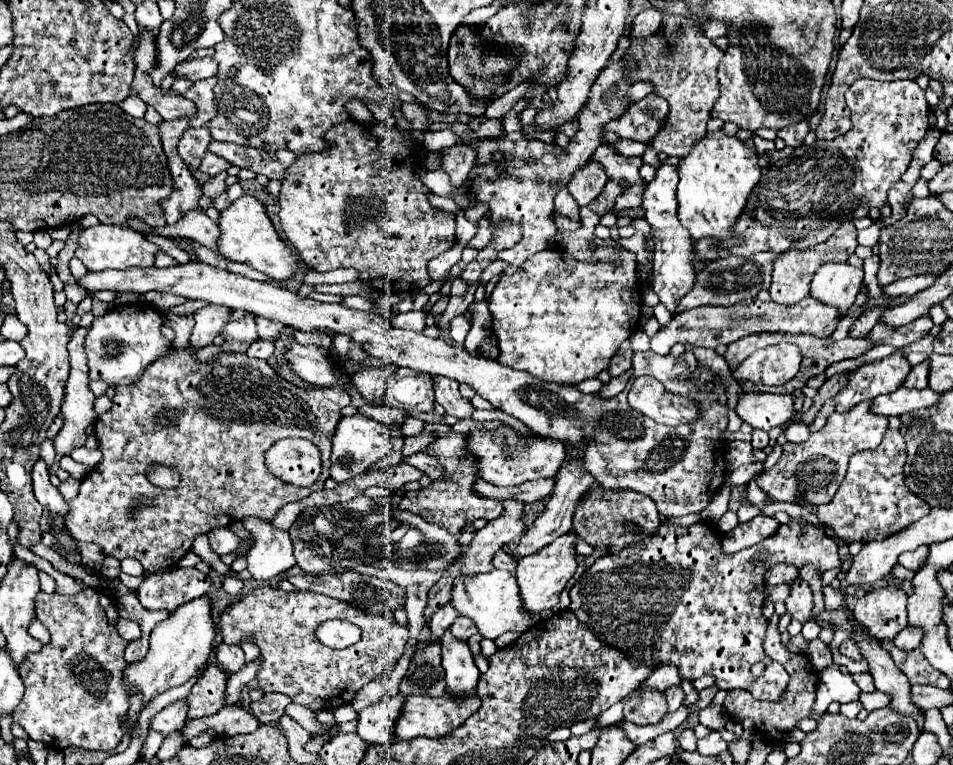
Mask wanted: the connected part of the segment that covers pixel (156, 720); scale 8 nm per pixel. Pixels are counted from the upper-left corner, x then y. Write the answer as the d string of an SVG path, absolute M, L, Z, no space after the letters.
M187 697L167 705L165 709L161 709L153 719L151 719L151 729L169 735L173 731L179 731L185 723L187 723Z

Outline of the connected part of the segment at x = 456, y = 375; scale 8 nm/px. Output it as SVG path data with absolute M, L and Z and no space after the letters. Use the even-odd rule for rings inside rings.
M187 263L169 269L107 269L103 273L87 273L77 283L91 293L101 289L133 293L147 293L151 289L167 291L185 299L199 299L231 309L243 309L255 315L263 315L267 319L283 321L285 325L295 325L301 331L331 329L335 333L345 333L373 357L401 367L411 367L429 375L447 375L459 383L471 385L493 407L523 421L533 433L567 441L567 445L575 445L575 441L587 437L587 471L595 477L595 481L603 489L631 489L651 497L663 517L683 517L689 513L701 513L723 485L725 449L721 433L727 427L727 393L721 377L713 375L709 369L703 369L691 351L685 351L679 357L657 355L647 351L635 353L631 359L631 375L651 375L659 379L669 393L691 395L701 401L703 415L697 423L667 427L631 409L631 405L627 403L627 393L631 385L627 385L611 401L599 401L597 395L579 393L575 385L547 383L539 377L515 371L497 361L469 355L461 345L451 347L439 339L425 337L423 333L397 329L383 315L355 311L345 305L319 303L307 297L299 297L297 293L291 293L283 287L259 283L243 275L235 275L231 271L211 267L207 263Z

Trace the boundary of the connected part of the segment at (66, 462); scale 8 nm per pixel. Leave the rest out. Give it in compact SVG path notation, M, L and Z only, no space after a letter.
M65 455L65 457L59 461L59 465L61 465L61 469L65 469L73 479L83 479L83 477L87 475L87 465L73 461L69 455Z

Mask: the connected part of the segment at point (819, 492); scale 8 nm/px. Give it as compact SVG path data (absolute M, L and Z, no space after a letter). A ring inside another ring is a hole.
M863 401L849 413L833 413L827 419L827 425L819 433L813 433L805 443L785 443L781 459L775 467L757 475L757 485L775 501L791 503L797 497L803 497L815 507L831 501L845 477L849 457L867 447L875 449L887 431L887 417L871 417L871 413L867 413L869 407L871 401Z

